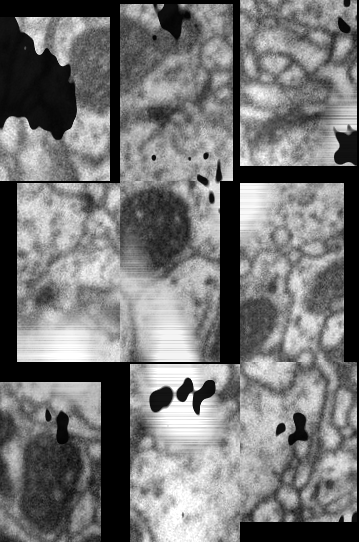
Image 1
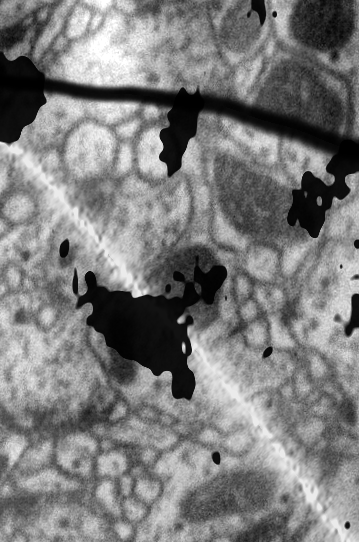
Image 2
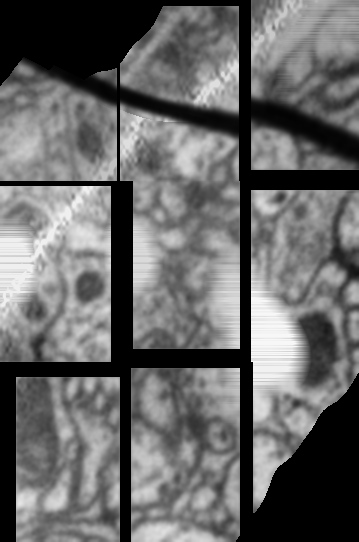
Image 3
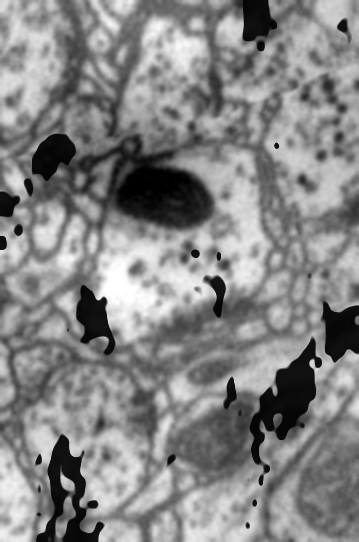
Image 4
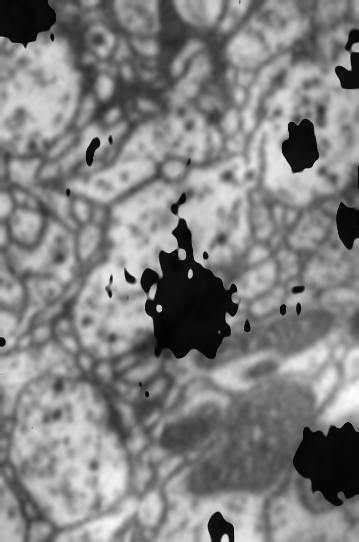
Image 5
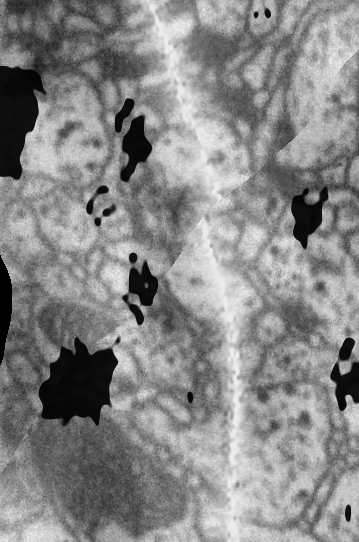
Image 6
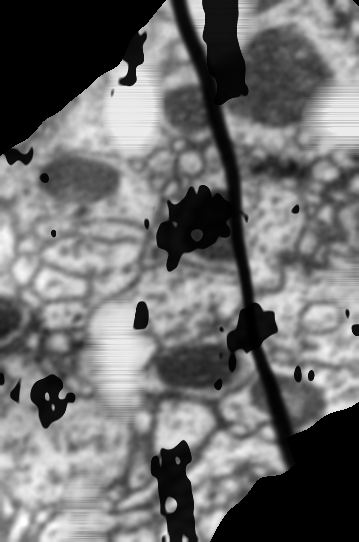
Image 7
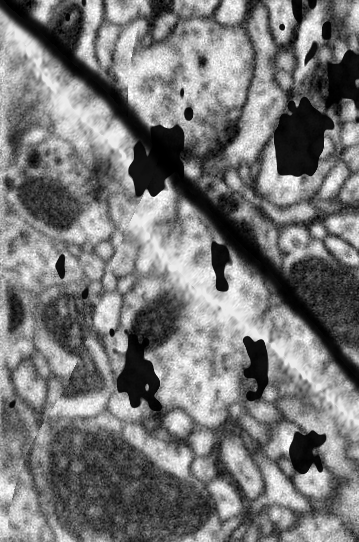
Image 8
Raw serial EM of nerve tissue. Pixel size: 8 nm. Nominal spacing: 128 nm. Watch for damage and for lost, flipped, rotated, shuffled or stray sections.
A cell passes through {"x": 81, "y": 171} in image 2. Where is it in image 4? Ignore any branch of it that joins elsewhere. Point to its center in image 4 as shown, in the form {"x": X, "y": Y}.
{"x": 19, "y": 51}

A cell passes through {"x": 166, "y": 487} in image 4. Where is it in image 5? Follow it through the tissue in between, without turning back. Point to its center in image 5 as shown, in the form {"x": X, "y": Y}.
{"x": 101, "y": 530}

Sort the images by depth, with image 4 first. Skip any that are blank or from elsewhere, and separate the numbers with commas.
4, 5, 6, 3, 8, 7, 1, 2

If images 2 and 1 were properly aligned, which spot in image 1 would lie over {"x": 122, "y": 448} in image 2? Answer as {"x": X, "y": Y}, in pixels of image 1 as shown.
{"x": 244, "y": 81}

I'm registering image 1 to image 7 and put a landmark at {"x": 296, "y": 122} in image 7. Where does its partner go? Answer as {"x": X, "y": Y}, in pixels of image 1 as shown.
{"x": 156, "y": 70}

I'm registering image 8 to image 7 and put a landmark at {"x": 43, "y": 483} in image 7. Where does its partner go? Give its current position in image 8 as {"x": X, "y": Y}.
{"x": 227, "y": 57}

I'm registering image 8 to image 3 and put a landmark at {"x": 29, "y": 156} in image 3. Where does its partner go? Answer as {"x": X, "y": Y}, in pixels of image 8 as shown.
{"x": 20, "y": 257}

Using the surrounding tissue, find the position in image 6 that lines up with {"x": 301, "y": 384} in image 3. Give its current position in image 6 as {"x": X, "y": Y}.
{"x": 354, "y": 319}

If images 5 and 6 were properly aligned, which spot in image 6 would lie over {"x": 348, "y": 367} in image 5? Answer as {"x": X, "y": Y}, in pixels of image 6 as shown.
{"x": 22, "y": 359}

